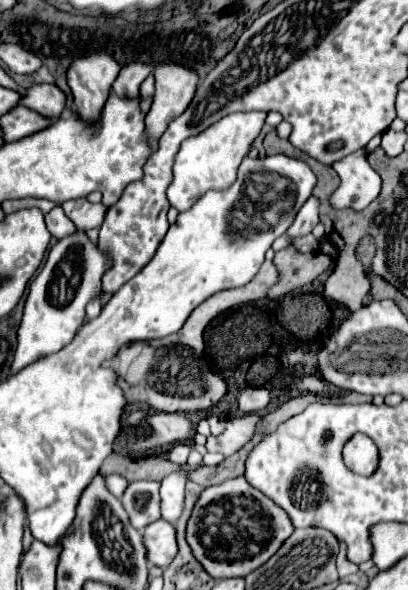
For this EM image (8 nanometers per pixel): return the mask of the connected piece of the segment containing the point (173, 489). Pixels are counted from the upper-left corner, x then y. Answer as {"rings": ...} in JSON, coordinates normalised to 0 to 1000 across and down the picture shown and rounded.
{"rings":[[[493,783],[485,790],[463,786],[444,786],[439,797],[409,803],[395,814],[395,878],[429,885],[444,871],[449,861],[449,847],[453,847],[453,817],[458,817],[458,803],[463,797],[478,797],[500,790]]]}

